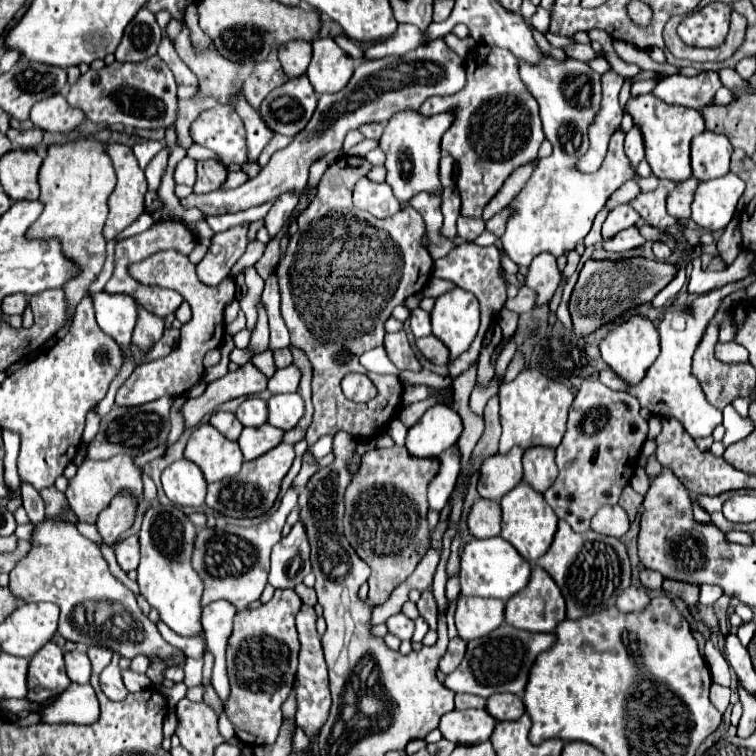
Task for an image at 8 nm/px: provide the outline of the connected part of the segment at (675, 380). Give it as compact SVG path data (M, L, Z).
M721 287L717 291L705 293L705 297L699 297L691 303L693 315L687 315L683 311L667 311L657 327L660 336L660 354L657 361L647 369L647 375L637 387L627 387L623 379L619 379L609 367L601 371L601 383L615 391L627 391L635 395L641 401L641 407L655 407L655 405L669 405L673 409L673 417L679 419L679 423L685 427L685 431L695 437L709 437L717 425L723 423L723 413L715 407L711 407L705 399L705 393L697 381L697 377L691 373L691 359L695 349L699 347L699 339L703 339L703 329L707 329L707 323L713 319L715 311L719 309L719 303L733 293L729 287Z

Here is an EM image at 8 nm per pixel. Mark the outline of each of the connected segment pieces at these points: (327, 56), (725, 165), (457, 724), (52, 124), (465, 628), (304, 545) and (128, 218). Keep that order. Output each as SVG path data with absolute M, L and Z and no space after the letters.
M331 37L313 41L313 59L307 77L317 95L341 91L349 83L353 67L353 59Z
M703 131L691 141L691 169L699 181L723 177L729 173L729 159L733 147L723 135Z
M485 709L449 711L441 717L441 735L455 745L475 745L491 737L497 721Z
M63 95L43 99L31 109L31 121L51 133L73 131L83 123L83 119L83 111L71 107Z
M459 595L455 607L455 627L463 641L479 639L495 631L505 621L505 603L501 599Z
M297 521L287 537L283 537L271 553L269 583L277 589L293 589L311 571L307 529Z
M111 143L105 147L105 153L111 157L117 173L117 185L109 199L109 217L103 227L103 237L111 241L143 213L145 173L137 165L129 145Z

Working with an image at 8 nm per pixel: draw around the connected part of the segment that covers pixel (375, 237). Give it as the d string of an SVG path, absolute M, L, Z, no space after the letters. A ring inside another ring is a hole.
M341 155L323 175L323 183L319 183L317 197L311 205L299 215L299 231L289 237L289 245L285 255L279 259L275 267L275 275L281 291L281 317L291 333L291 345L299 347L307 353L313 365L313 423L307 431L307 441L313 445L321 435L335 435L337 431L347 431L353 439L371 439L387 429L391 415L397 417L401 411L401 393L403 385L397 375L379 375L367 371L359 363L359 355L367 349L383 345L383 325L389 319L391 311L401 305L409 295L419 293L427 281L431 279L433 259L427 255L421 245L421 237L425 233L423 217L413 207L403 207L399 213L387 219L377 219L367 211L359 211L351 203L351 191L355 183L365 177L371 169L371 163L363 157ZM349 373L363 373L377 385L377 395L367 403L353 403L341 391L341 379Z

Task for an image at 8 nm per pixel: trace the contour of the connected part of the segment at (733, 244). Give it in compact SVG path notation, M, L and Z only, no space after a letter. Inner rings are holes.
M733 219L727 229L723 231L721 239L717 241L719 243L719 255L723 257L723 261L729 265L735 261L735 257L739 255L741 251L741 239L739 239L739 221Z

